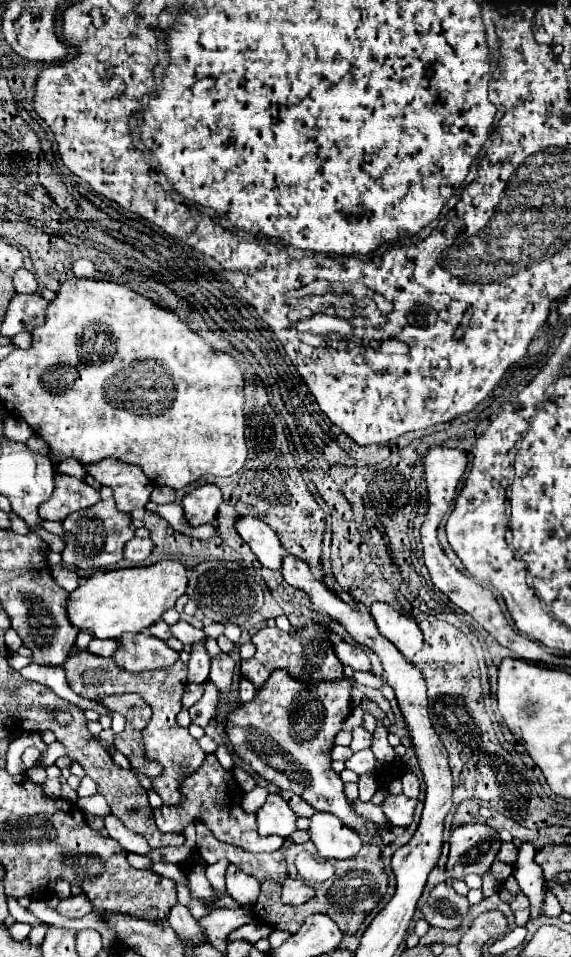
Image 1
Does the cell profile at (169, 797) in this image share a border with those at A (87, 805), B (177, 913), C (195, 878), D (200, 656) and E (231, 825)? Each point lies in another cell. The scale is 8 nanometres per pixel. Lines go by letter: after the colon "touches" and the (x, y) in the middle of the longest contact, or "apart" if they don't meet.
A: apart
B: apart
C: apart
D: touches (186, 673)
E: touches (181, 784)

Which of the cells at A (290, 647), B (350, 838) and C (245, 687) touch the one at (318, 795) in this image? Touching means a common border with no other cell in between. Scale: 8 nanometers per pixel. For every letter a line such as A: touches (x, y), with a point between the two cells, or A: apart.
A: touches (297, 678)
B: touches (339, 819)
C: touches (250, 699)

